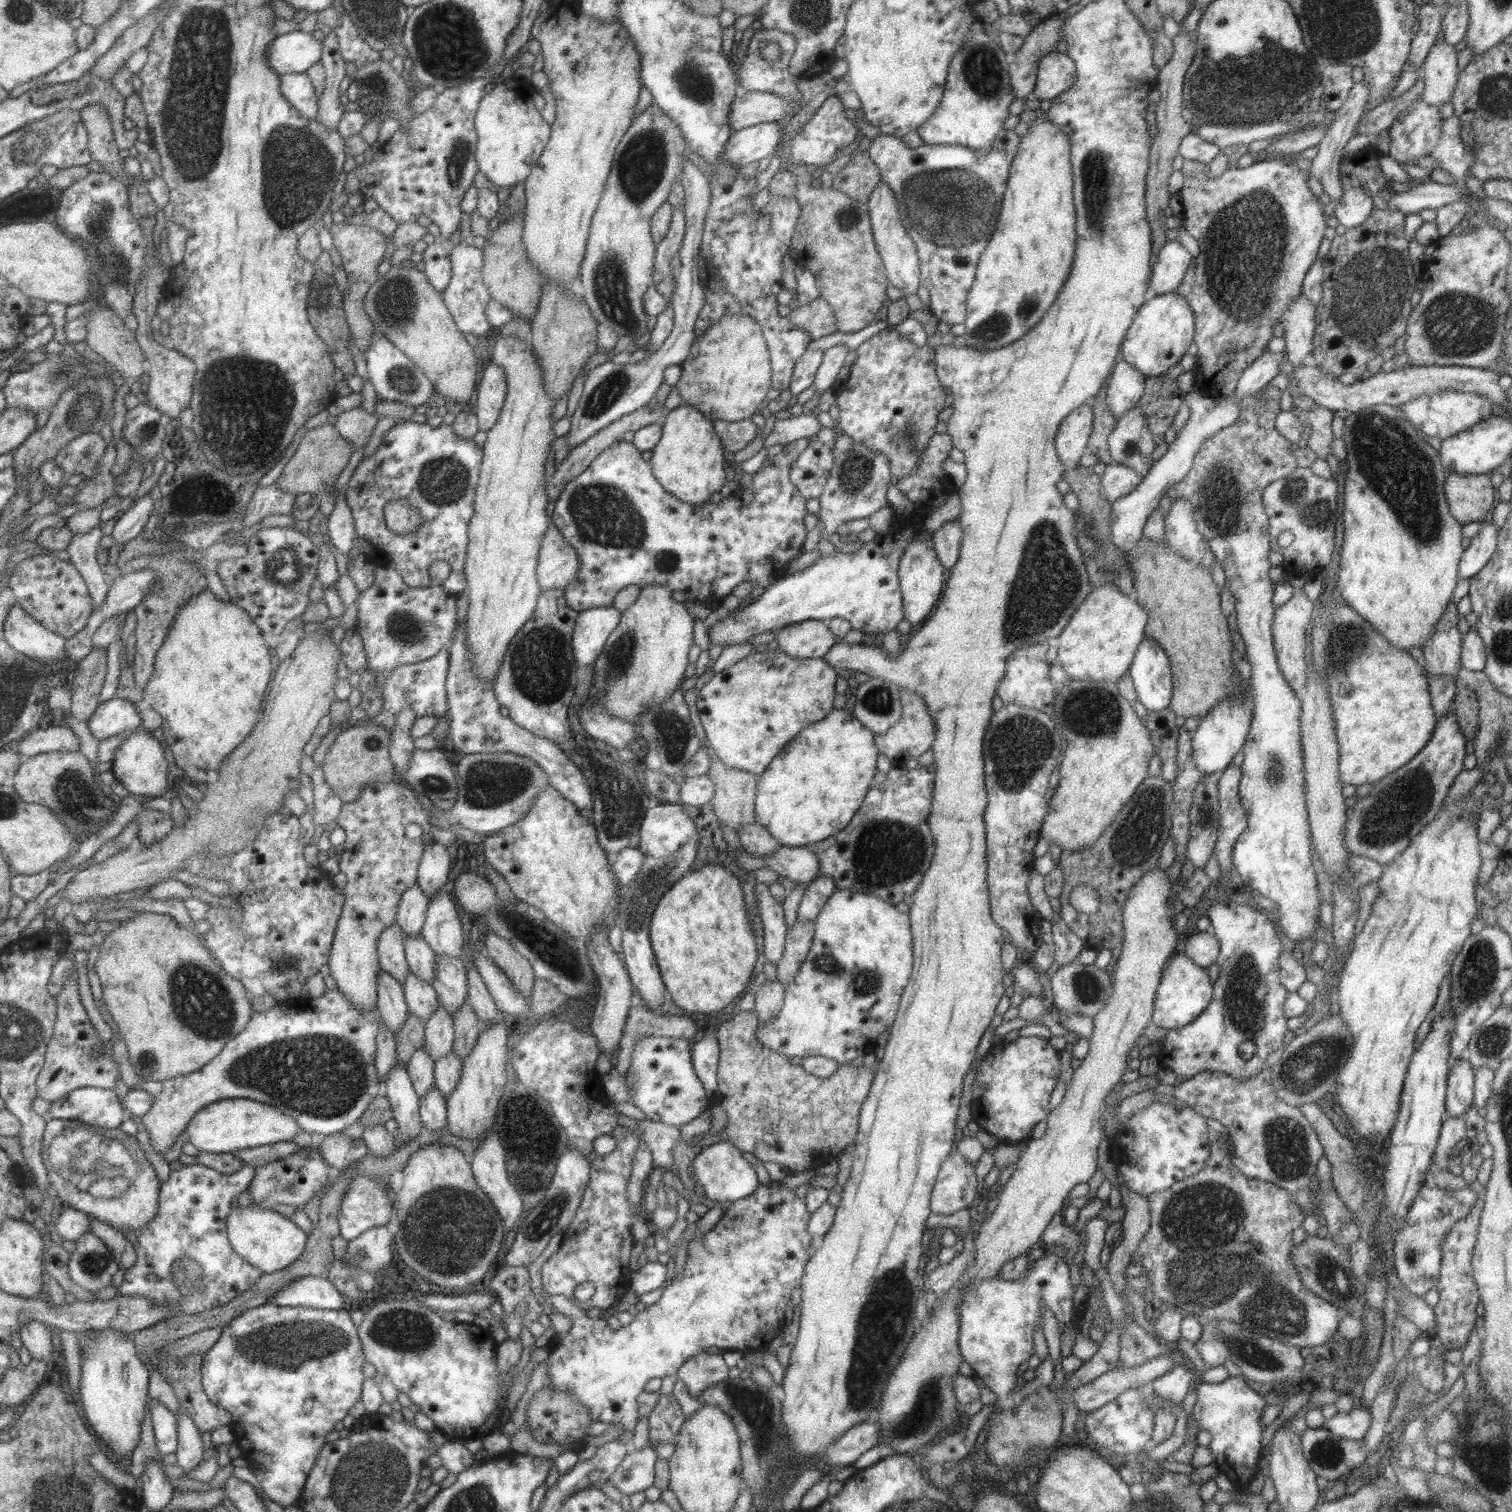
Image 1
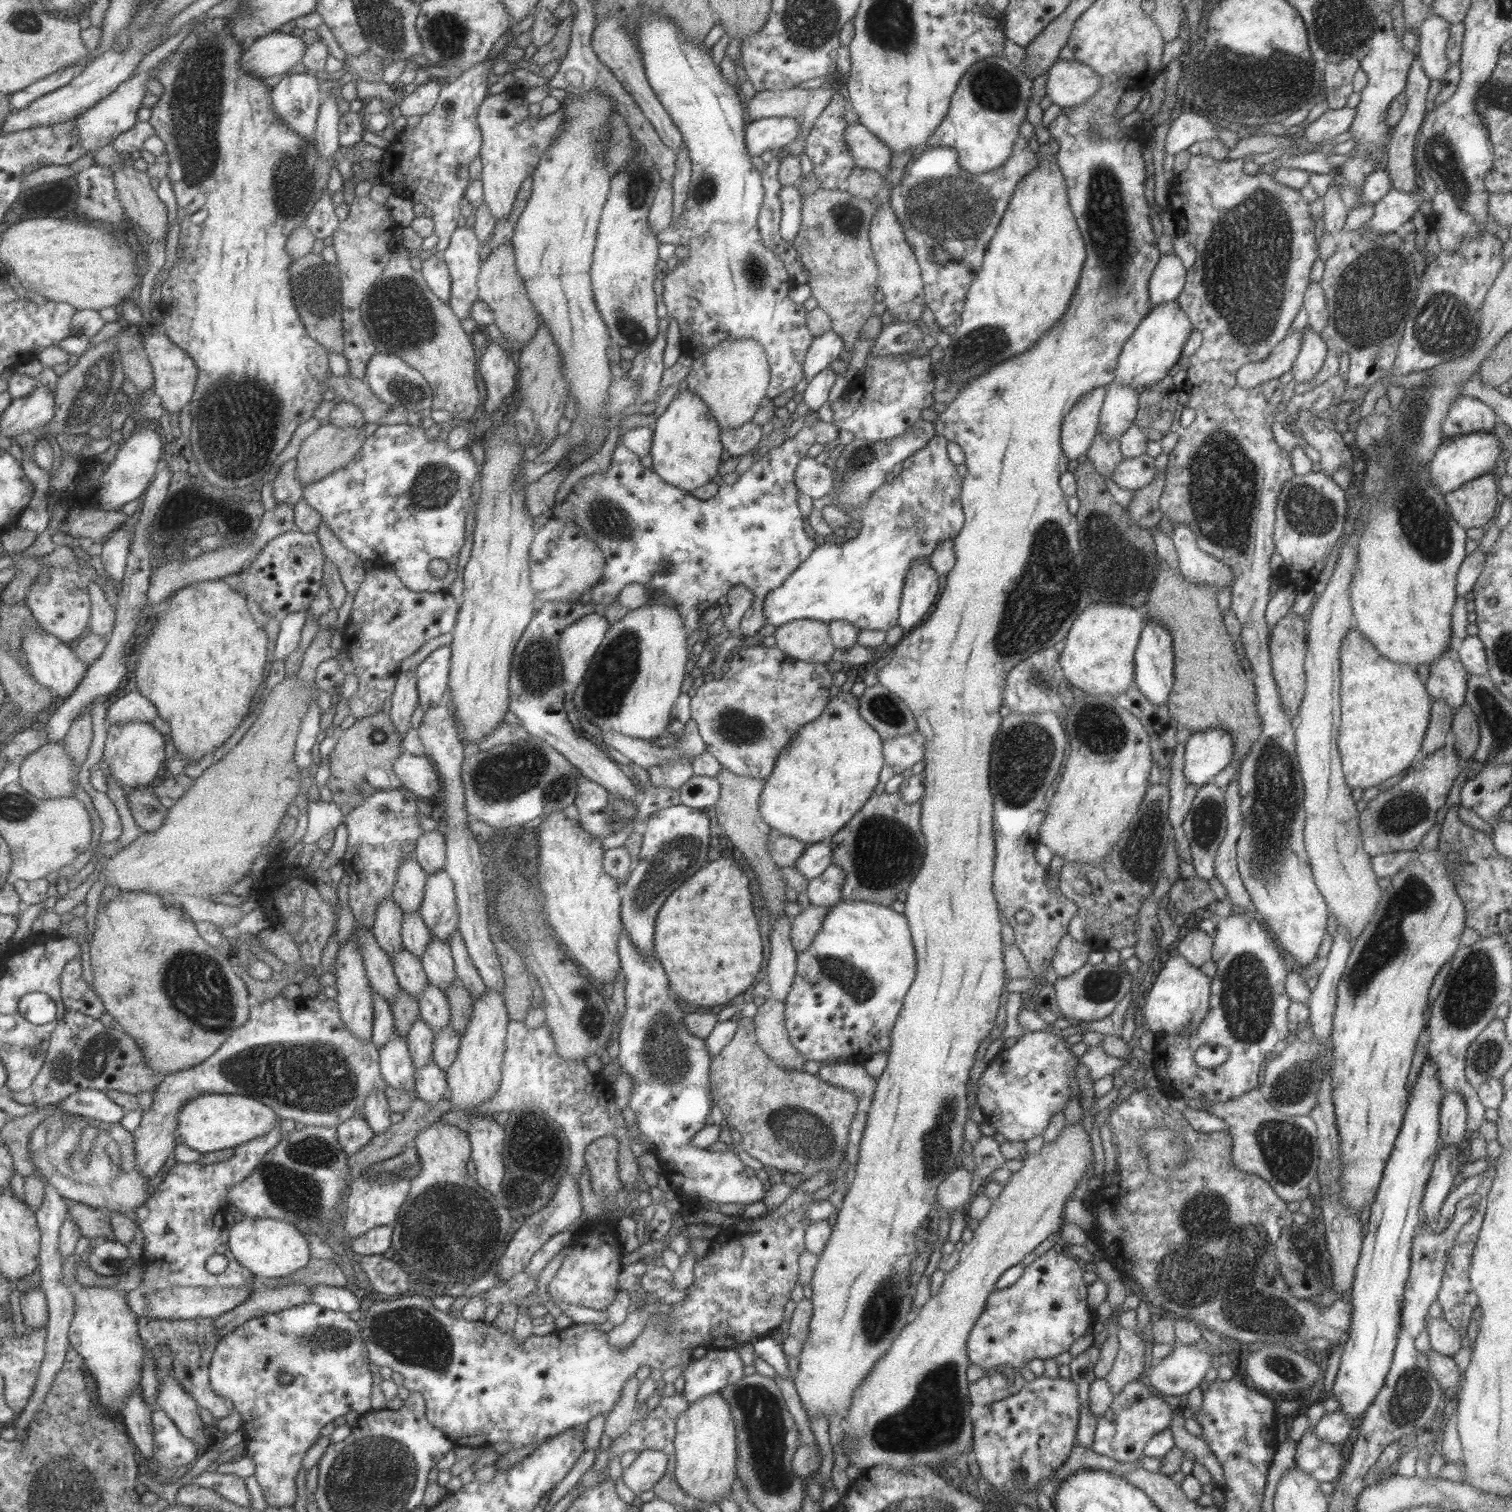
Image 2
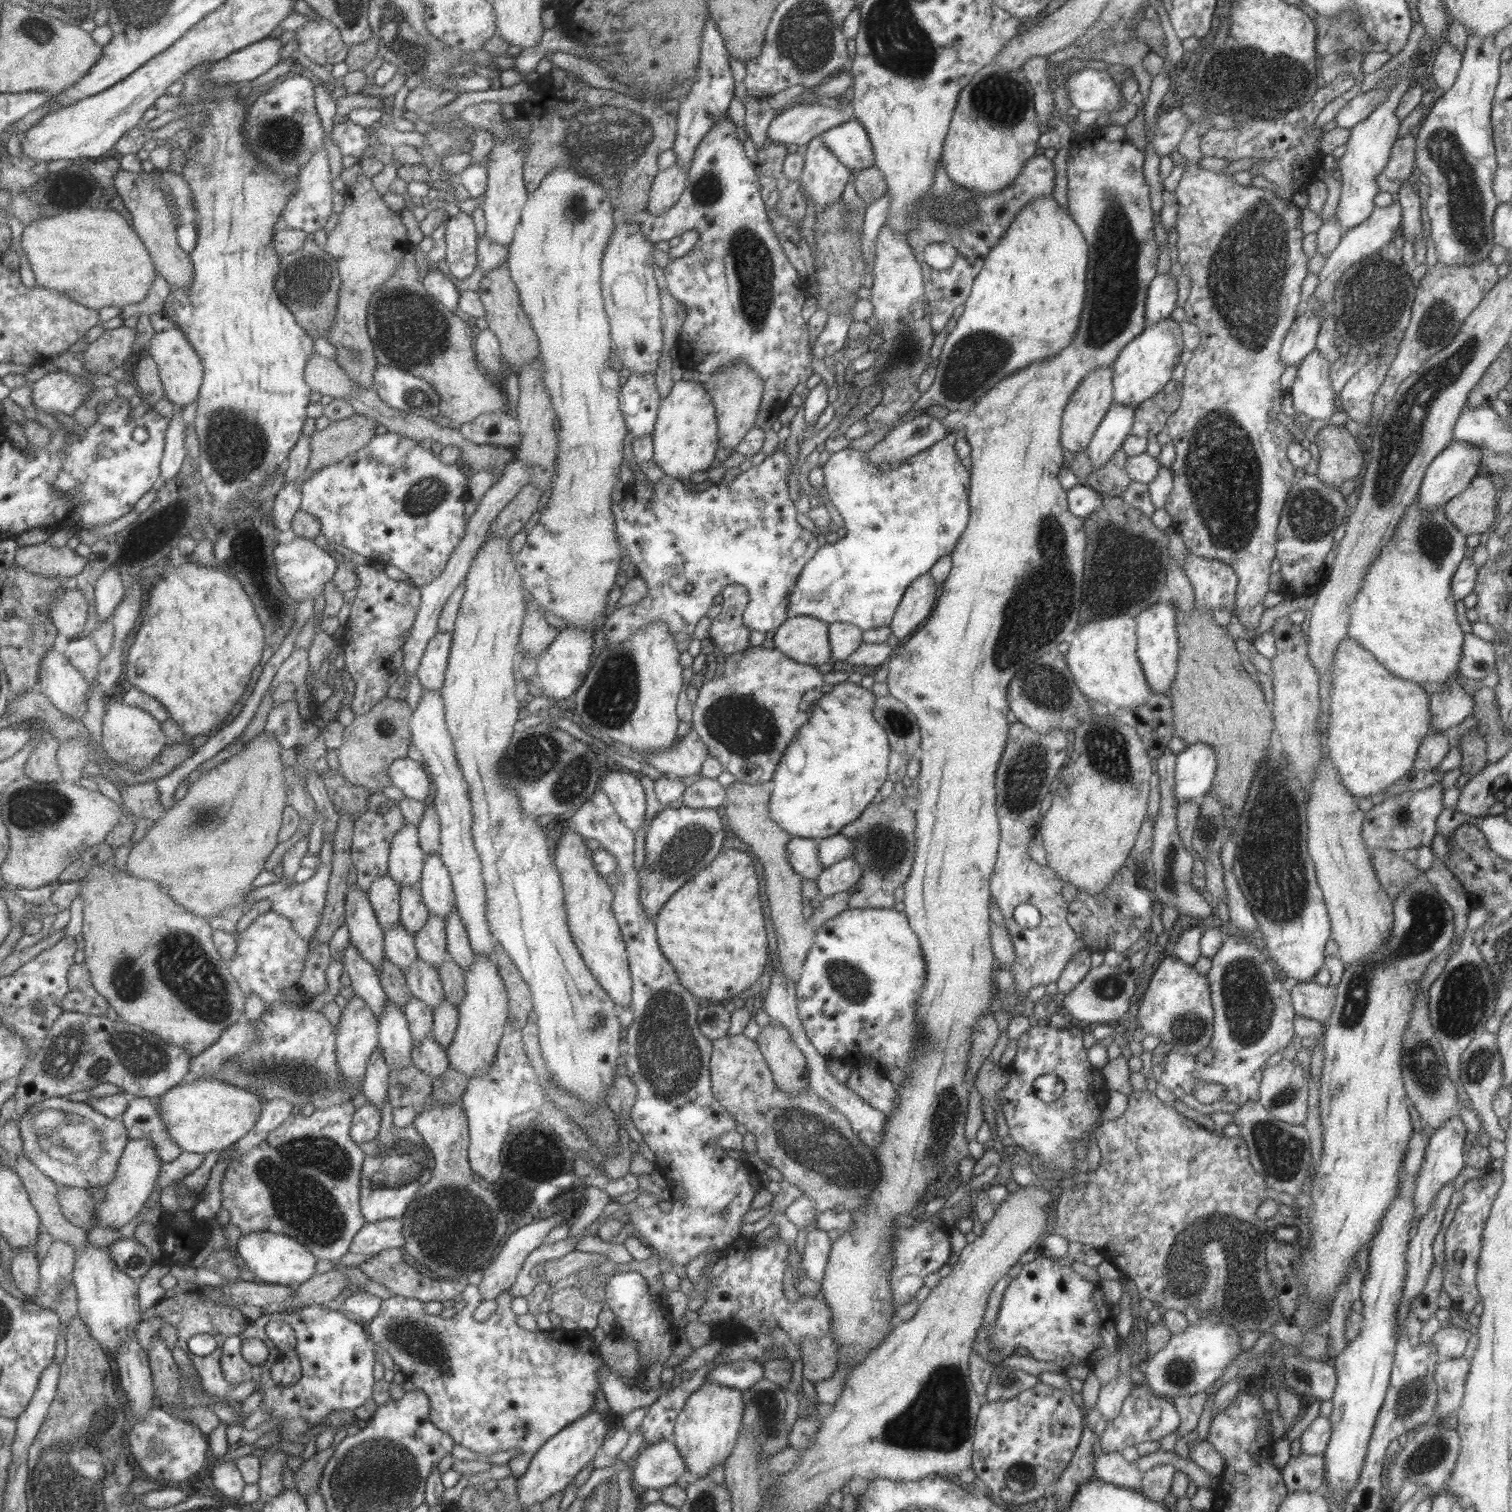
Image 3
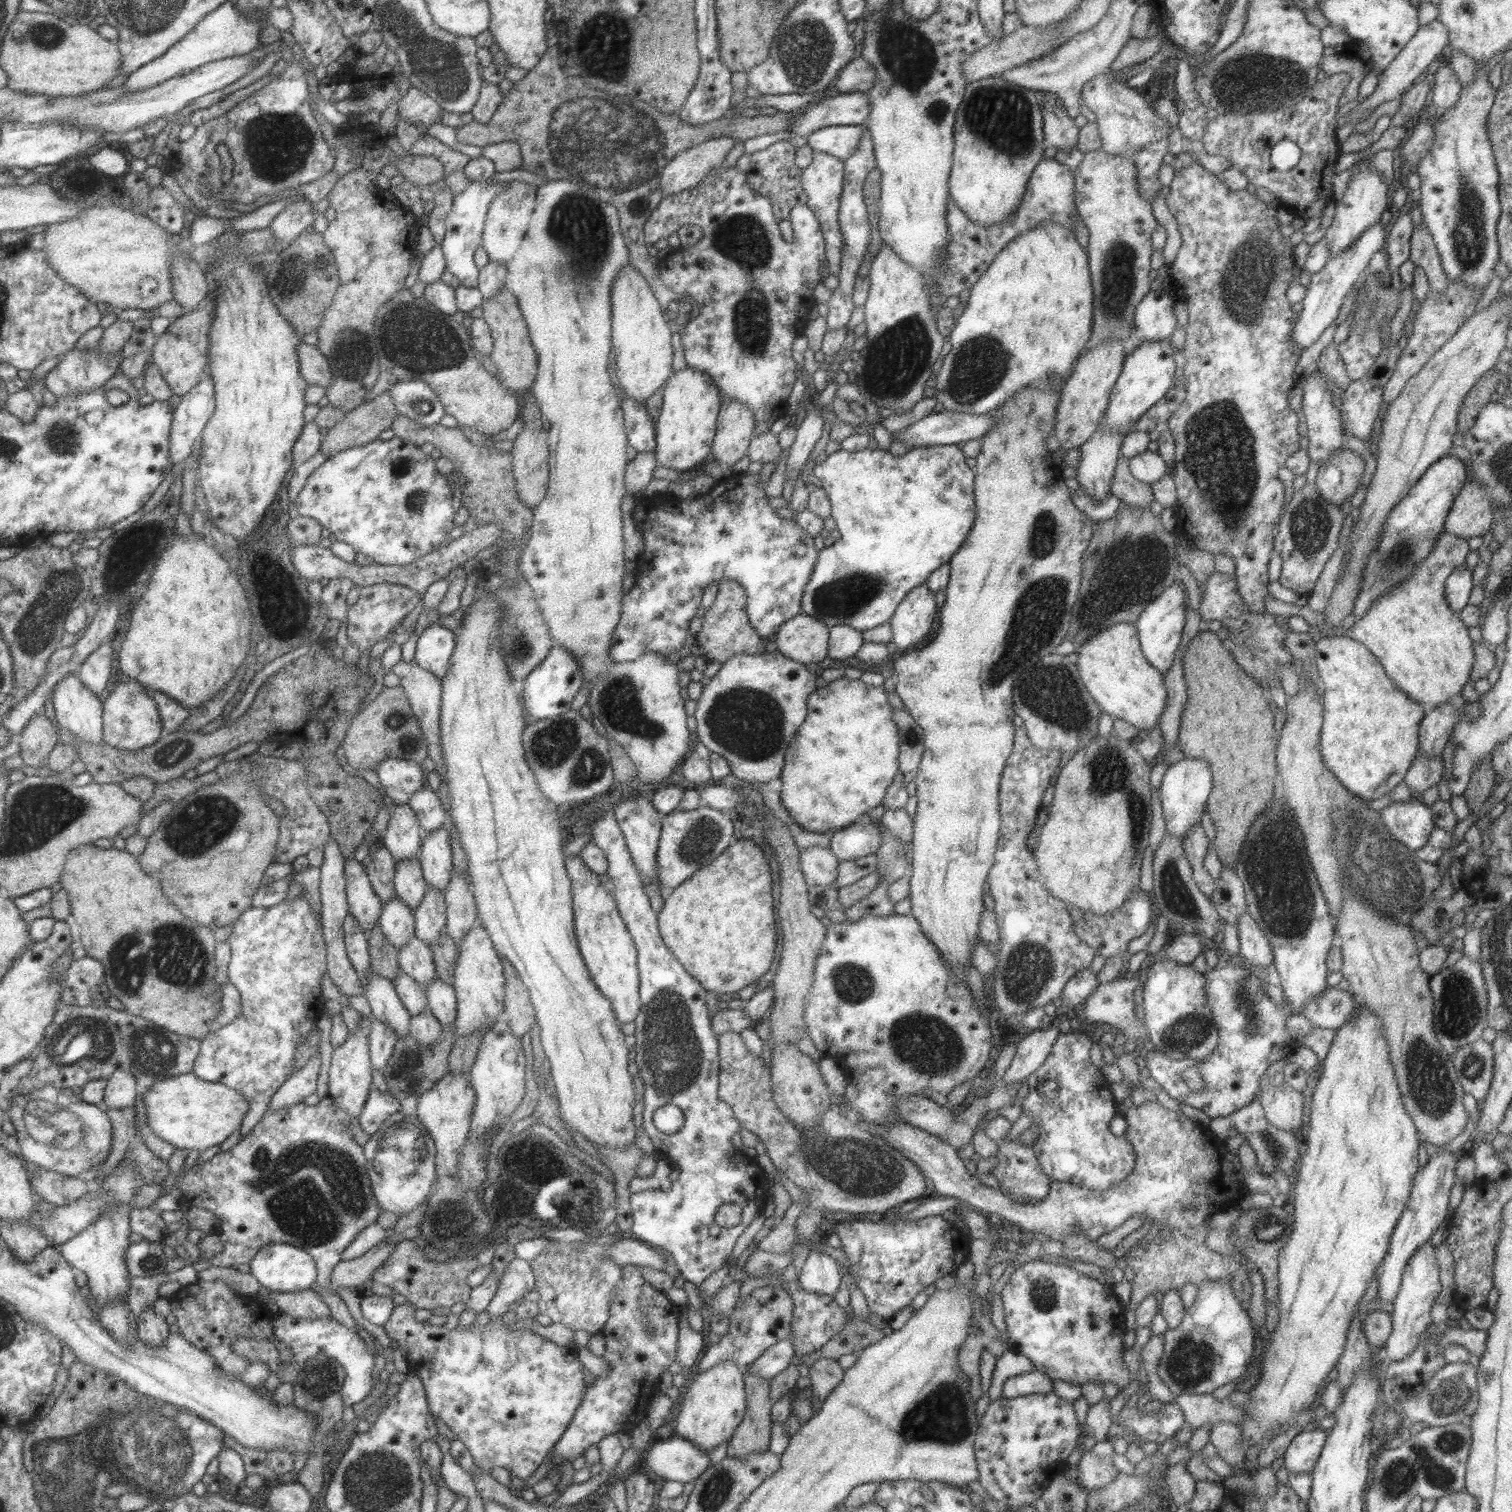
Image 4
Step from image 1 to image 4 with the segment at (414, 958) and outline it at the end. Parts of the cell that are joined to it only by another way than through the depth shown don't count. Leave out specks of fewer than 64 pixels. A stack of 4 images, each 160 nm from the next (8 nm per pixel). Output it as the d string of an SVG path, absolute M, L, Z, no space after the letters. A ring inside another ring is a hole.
M417 857L395 863L393 884L396 897L409 910L415 910L428 886L422 878L422 870Z

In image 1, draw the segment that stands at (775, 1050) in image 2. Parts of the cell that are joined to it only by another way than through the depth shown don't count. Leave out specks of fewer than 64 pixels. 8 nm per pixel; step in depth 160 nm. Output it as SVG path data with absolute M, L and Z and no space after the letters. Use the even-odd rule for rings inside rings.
M777 979L767 980L754 992L754 1011L761 1023L776 1018L784 1001L784 985Z

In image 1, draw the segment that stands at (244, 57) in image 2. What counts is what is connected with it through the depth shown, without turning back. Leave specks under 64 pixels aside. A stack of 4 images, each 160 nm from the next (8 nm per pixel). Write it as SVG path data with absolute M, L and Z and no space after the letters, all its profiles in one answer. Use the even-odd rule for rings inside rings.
M295 29L277 35L268 46L268 65L278 74L305 72L321 56L322 41Z

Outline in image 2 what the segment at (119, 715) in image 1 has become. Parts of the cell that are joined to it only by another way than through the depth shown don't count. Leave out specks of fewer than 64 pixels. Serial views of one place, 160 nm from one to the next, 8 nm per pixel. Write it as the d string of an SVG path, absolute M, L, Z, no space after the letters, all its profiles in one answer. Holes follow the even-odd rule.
M130 686L129 693L110 703L106 723L108 727L113 724L129 724L136 720L150 723L157 716L158 709L151 701L134 686Z

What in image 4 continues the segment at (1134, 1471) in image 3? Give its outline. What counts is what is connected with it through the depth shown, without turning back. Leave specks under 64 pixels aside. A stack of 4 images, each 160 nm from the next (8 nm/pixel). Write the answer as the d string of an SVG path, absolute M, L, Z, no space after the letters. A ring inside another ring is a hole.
M1107 1440L1096 1442L1081 1455L1076 1477L1086 1492L1108 1486L1108 1483L1118 1475L1113 1464L1113 1455L1113 1447Z

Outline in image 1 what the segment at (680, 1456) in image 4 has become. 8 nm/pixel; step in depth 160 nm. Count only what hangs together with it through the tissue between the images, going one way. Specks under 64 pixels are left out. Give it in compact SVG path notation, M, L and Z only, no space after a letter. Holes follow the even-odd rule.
M651 1446L633 1449L623 1455L621 1462L607 1477L606 1483L611 1484L622 1494L630 1495L641 1492L654 1481L655 1451Z

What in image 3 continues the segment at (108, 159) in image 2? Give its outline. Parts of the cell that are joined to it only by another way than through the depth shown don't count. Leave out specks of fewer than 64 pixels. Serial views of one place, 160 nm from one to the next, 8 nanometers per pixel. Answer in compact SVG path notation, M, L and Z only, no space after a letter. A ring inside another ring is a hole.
M121 170L116 177L116 191L120 195L125 207L132 215L132 225L139 233L142 243L149 250L154 260L155 270L173 289L186 287L192 279L193 267L189 254L183 253L176 241L176 228L171 211L165 202L165 195L151 180L147 172L139 173Z

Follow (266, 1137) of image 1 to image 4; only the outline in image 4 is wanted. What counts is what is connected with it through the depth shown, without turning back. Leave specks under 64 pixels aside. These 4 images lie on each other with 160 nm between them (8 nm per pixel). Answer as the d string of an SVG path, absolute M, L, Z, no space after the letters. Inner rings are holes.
M193 1072L159 1080L141 1096L145 1124L175 1149L204 1151L223 1143L240 1128L248 1112L247 1100L223 1084L199 1080Z

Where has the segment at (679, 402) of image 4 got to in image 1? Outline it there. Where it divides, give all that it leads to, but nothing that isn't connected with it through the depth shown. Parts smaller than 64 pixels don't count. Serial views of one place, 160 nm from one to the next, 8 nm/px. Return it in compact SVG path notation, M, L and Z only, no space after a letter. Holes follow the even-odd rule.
M680 404L665 413L660 439L652 448L648 462L665 492L681 502L701 504L708 502L711 494L719 493L725 484L723 450L710 419L691 405Z

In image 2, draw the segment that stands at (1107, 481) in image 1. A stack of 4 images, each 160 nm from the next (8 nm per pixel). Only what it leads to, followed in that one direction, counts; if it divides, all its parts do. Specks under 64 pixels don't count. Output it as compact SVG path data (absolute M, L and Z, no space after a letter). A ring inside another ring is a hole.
M1146 453L1137 458L1125 458L1110 474L1110 479L1125 490L1135 490L1149 484L1156 475L1154 458Z

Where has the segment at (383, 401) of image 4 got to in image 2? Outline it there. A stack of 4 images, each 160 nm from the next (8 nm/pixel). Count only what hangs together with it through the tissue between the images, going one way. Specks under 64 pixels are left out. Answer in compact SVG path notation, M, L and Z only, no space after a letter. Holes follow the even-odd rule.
M329 423L324 426L319 425L313 433L300 442L298 453L294 458L296 478L303 487L331 474L334 470L343 468L359 452L365 439L363 426L337 428Z

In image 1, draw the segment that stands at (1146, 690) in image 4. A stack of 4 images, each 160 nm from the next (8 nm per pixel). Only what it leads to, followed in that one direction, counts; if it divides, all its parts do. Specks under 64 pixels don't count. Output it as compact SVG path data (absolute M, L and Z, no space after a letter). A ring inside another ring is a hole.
M1103 584L1085 596L1063 632L1057 636L1056 662L1069 679L1116 683L1128 673L1134 652L1143 641L1146 623L1147 614L1135 600L1129 600L1115 586Z

